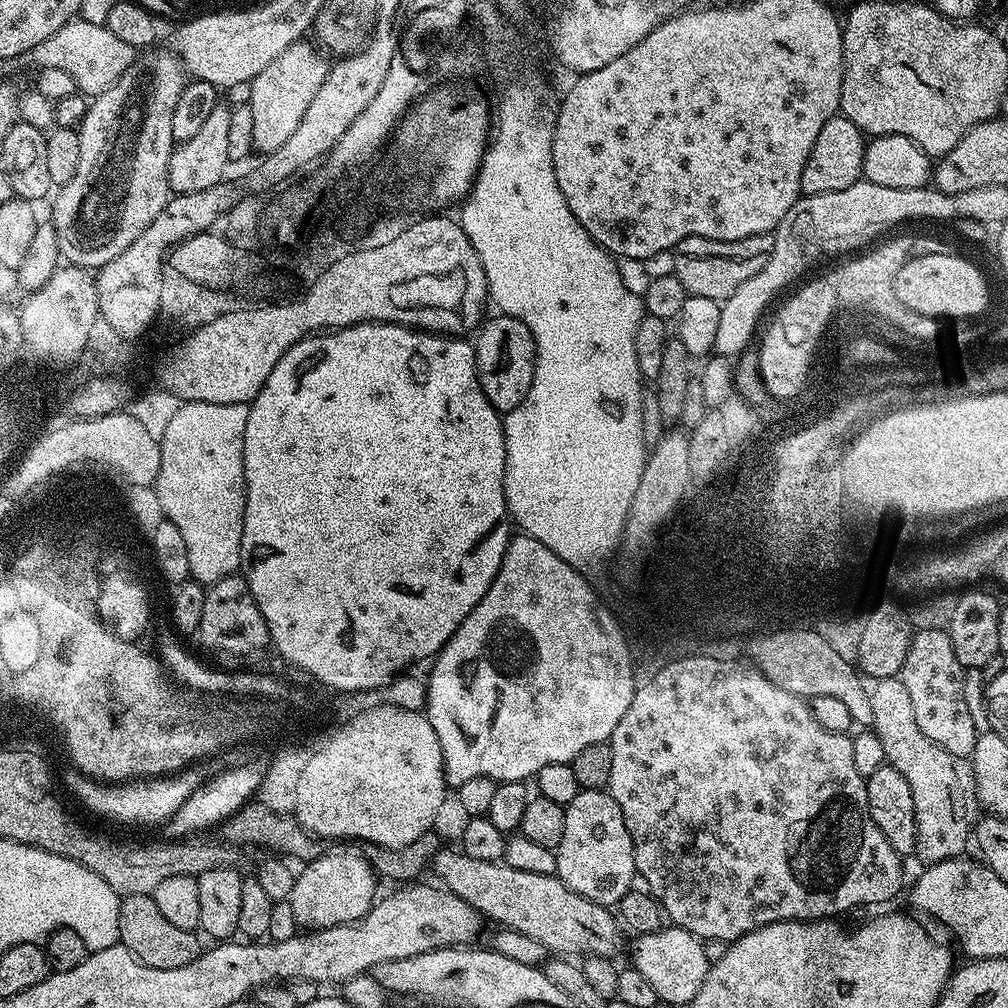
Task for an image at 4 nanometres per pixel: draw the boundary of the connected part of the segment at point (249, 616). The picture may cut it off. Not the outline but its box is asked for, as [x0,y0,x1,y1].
[198,574,270,666]

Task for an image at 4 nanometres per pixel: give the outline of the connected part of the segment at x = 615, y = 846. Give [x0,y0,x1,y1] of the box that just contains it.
[555,790,638,905]

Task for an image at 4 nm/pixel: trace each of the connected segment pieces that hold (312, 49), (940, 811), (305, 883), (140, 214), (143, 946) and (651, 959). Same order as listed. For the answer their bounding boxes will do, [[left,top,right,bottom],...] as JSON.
[[246,42,330,154],[870,676,970,865],[290,851,378,930],[50,50,186,270],[118,894,202,970],[631,926,710,1006]]

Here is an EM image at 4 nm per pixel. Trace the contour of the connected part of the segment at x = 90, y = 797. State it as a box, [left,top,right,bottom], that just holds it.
[66,766,206,826]

